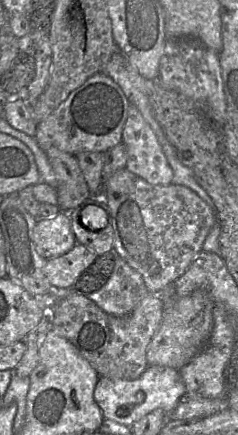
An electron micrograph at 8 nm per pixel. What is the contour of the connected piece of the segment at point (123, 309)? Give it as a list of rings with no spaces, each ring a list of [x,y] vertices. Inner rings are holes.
[[[115,255],[114,269],[107,283],[85,295],[106,313],[123,316],[131,313],[148,293],[141,274]]]

